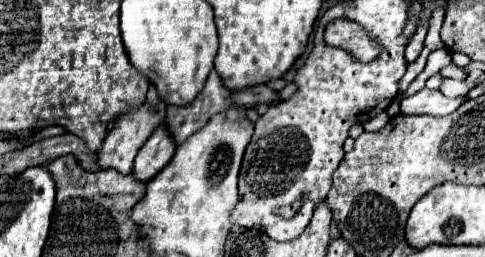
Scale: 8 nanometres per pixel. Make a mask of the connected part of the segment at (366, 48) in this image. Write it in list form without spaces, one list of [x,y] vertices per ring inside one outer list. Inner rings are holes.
[[[334,20],[324,30],[324,42],[334,48],[342,48],[348,52],[354,60],[364,60],[364,52],[382,52],[380,44],[368,36],[366,28],[360,28],[360,24],[352,20]]]

